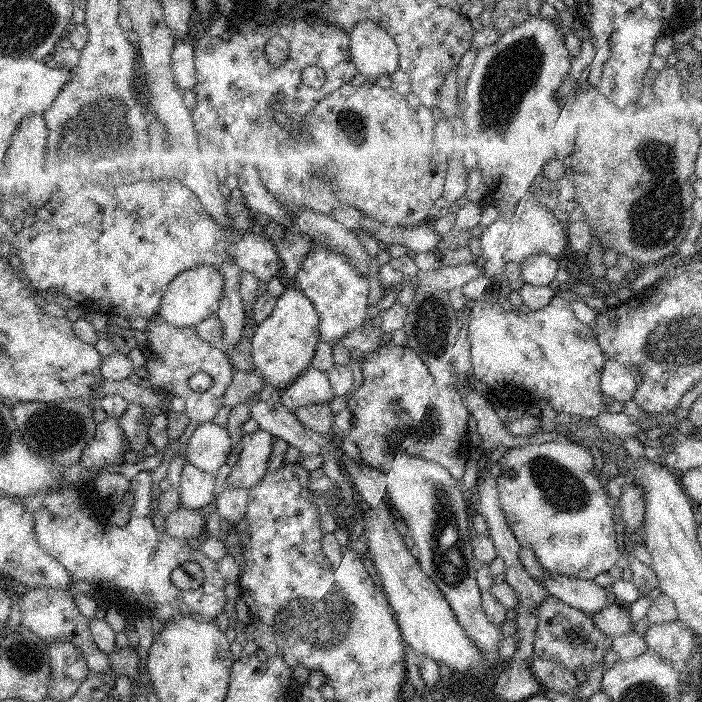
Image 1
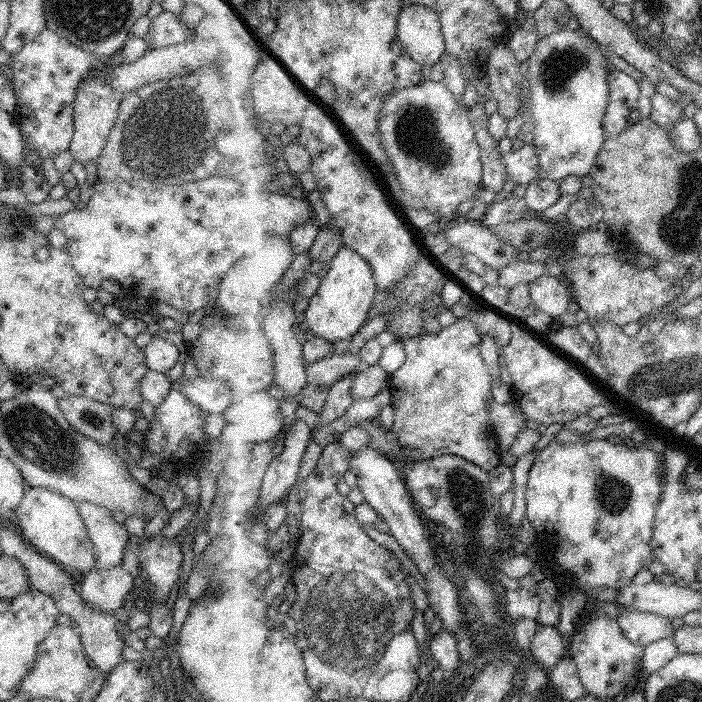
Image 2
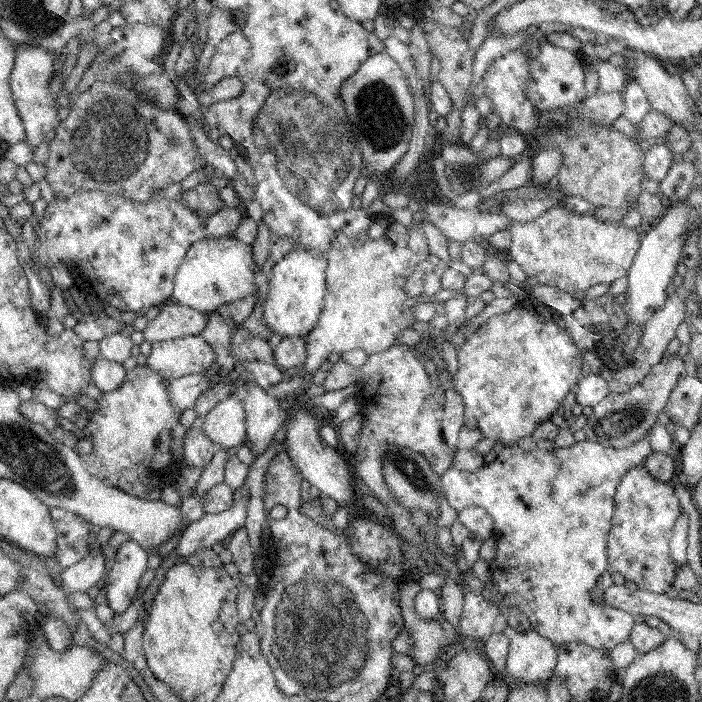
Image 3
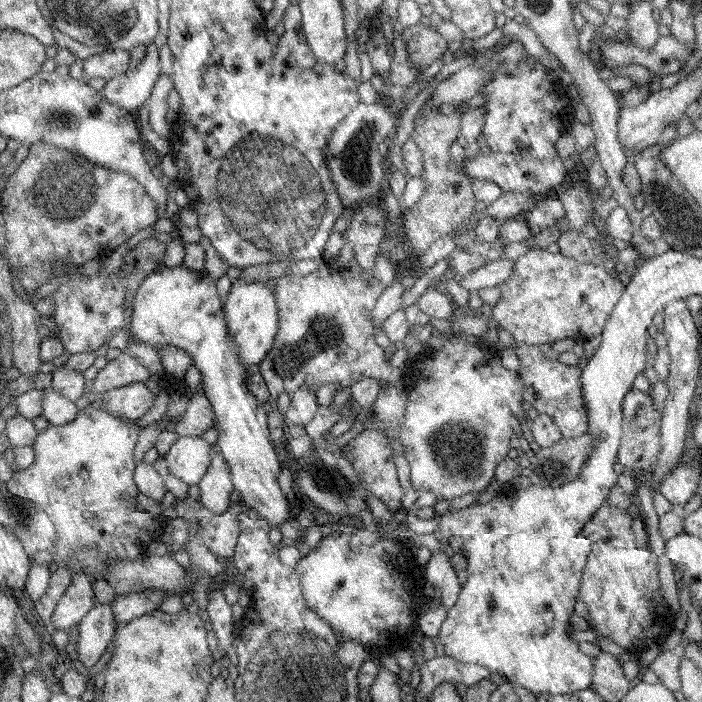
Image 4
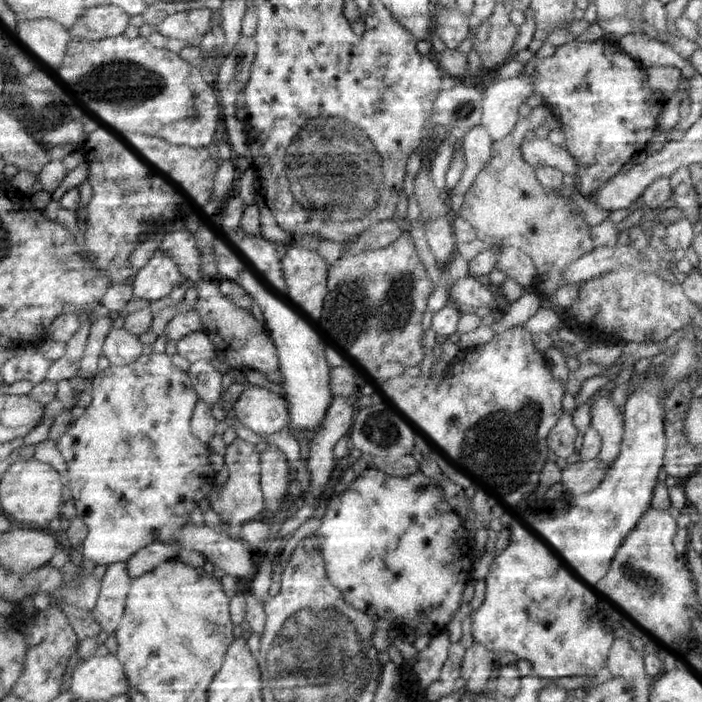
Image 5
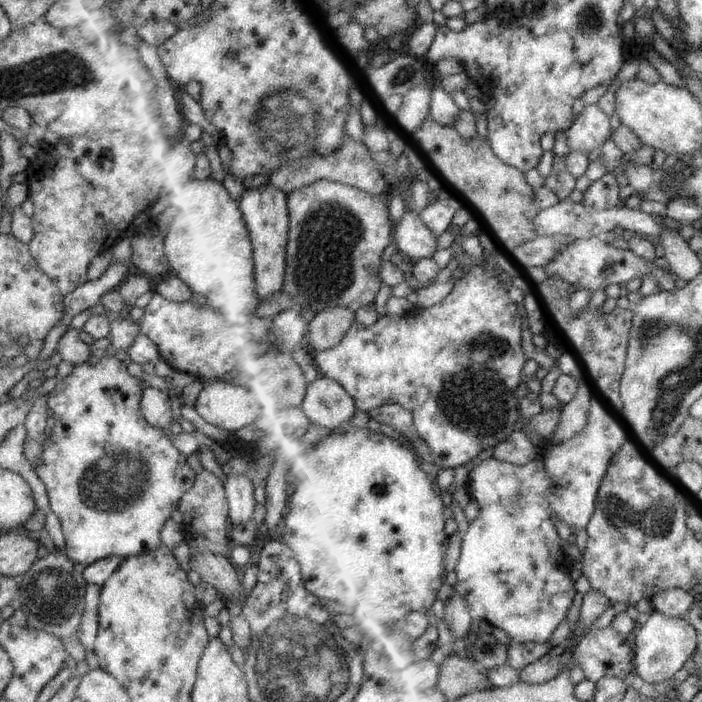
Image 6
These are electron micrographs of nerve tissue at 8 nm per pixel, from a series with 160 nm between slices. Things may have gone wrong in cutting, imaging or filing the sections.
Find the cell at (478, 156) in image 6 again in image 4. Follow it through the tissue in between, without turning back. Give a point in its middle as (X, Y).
(446, 210)

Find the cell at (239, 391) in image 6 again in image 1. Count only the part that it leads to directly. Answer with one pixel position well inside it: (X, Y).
(208, 448)

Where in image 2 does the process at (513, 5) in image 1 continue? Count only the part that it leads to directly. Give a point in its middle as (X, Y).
(544, 18)

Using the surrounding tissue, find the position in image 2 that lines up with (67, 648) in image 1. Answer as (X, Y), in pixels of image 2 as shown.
(106, 644)

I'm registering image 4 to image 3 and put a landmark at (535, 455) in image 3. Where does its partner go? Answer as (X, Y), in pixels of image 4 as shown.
(489, 497)

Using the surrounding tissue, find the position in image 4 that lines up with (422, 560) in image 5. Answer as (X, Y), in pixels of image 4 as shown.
(389, 592)

